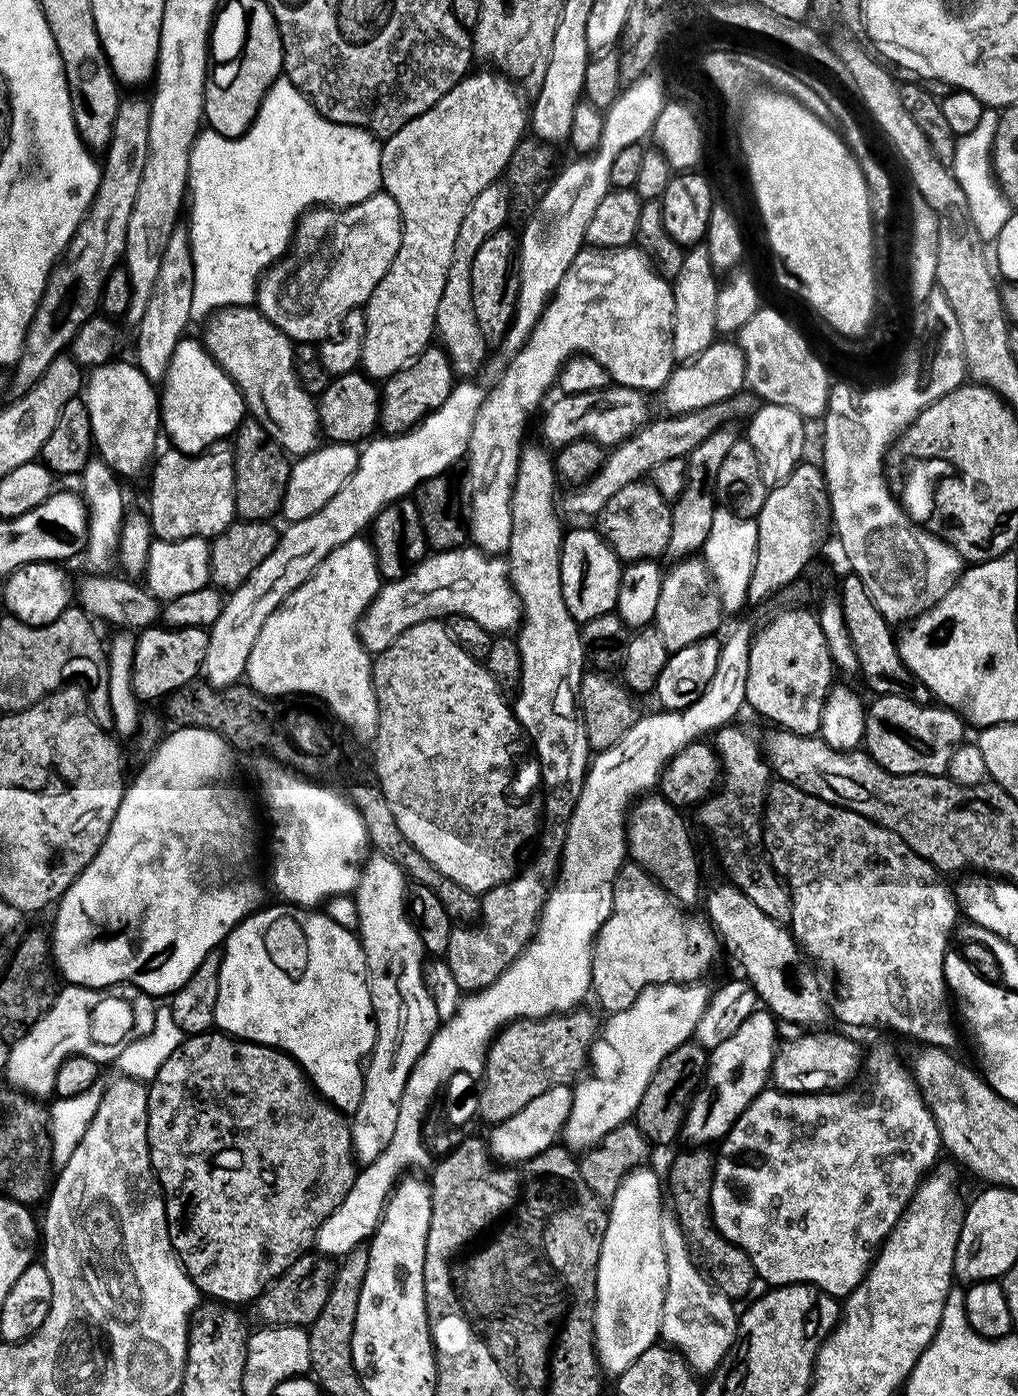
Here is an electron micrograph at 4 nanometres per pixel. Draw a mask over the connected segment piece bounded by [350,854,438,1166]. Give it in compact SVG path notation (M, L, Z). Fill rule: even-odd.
M379 854L369 855L361 867L354 899L360 945L364 948L364 957L368 963L372 1015L376 1018L376 1041L372 1047L372 1055L366 1061L362 1098L356 1109L350 1113L352 1154L357 1165L363 1166L377 1160L386 1150L386 1146L390 1146L390 1138L394 1138L394 1130L398 1127L398 1106L402 1102L402 1090L406 1090L410 1070L414 1070L418 1058L422 1058L438 1027L438 1000L428 993L428 984L424 981L426 953L424 943L420 941L420 931L408 911L406 877L402 869L394 866L390 858Z

